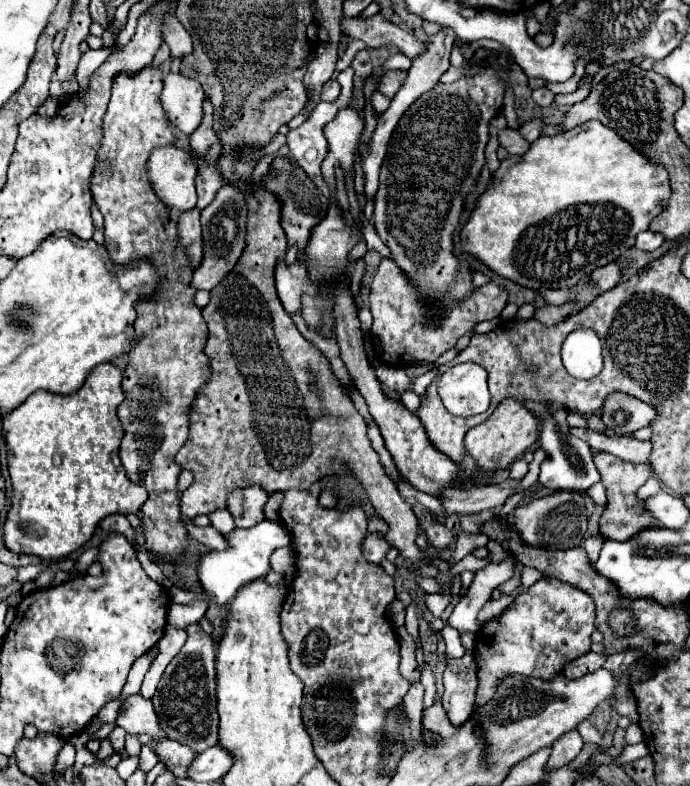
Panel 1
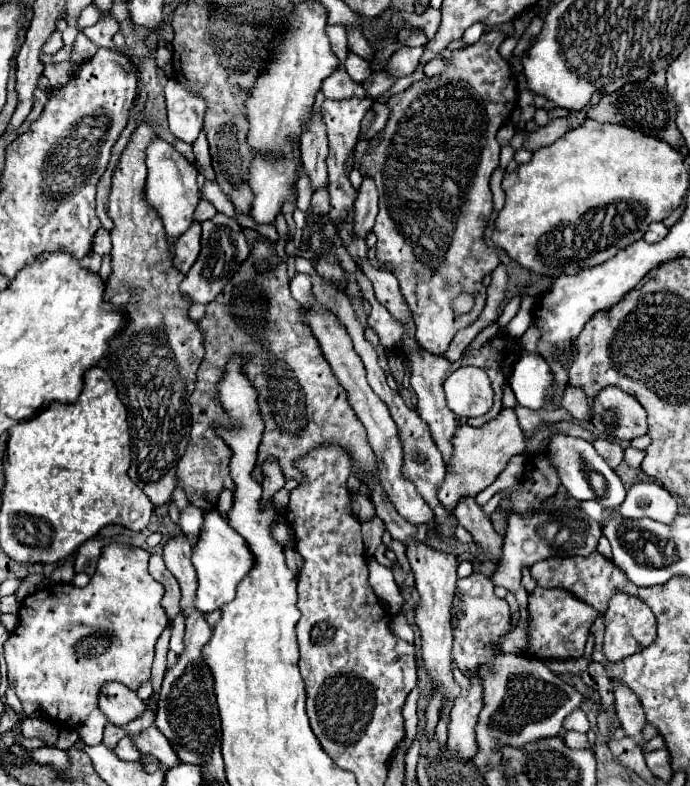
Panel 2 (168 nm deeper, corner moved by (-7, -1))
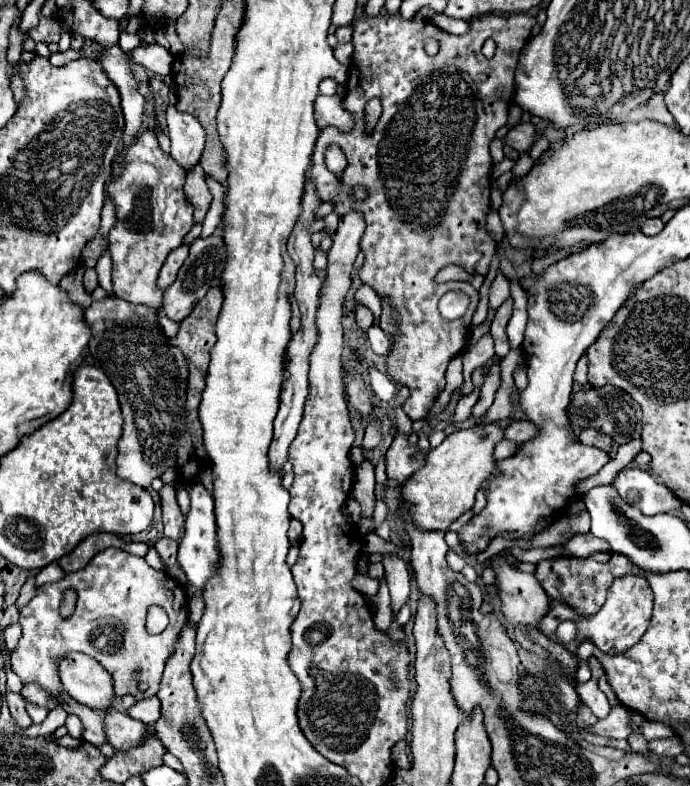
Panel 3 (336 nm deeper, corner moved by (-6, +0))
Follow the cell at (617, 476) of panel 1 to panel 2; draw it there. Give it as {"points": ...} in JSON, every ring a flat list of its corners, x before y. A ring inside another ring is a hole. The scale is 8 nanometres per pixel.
{"points":[[595,440,595,450,605,458,605,462,611,466,611,468,617,468,623,460,621,460,621,446,609,442,609,440]]}

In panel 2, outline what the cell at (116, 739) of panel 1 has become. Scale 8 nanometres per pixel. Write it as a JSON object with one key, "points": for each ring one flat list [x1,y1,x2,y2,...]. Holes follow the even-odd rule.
{"points":[[109,724,107,730,105,730,105,736,103,736,103,744,109,746,109,748,115,748,123,736,125,736,123,728,117,728,117,726]]}

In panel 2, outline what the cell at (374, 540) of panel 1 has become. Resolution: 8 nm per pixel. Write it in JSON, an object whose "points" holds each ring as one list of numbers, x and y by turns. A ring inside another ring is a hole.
{"points":[[377,516,369,522,363,522,363,544,365,544,369,558,373,558,373,552,381,546,383,532,385,532,385,524]]}

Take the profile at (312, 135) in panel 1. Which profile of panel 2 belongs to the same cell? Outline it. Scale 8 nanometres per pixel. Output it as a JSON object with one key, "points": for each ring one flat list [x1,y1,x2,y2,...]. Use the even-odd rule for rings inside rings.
{"points":[[327,186,317,188,317,190,313,192,311,206,315,206,313,210,317,210,317,212,315,212,315,218,317,218,317,216,325,216,325,214,329,212,329,188,327,188]]}

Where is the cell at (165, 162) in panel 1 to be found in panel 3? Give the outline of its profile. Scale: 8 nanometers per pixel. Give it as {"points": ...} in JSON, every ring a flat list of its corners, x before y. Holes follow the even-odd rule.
{"points":[[152,129,142,131,134,145,126,149,122,167,120,175,110,175,104,189,116,211,116,223,110,229,108,247,112,255,112,291,128,303,160,309,162,291,156,287,160,267,168,253,182,245,184,235,194,225,194,209,190,209,186,197,182,197,186,173,182,173,176,161,160,149]]}

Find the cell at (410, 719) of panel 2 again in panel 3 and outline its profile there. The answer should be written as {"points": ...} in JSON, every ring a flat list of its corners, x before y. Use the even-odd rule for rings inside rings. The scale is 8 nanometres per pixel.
{"points":[[400,741,392,749,392,761,400,769,410,769,410,763,408,763,408,757,406,757,406,747,408,747,408,743,406,741]]}

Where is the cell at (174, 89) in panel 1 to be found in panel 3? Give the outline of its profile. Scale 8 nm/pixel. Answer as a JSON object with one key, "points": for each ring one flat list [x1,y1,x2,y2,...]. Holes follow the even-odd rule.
{"points":[[168,107,168,137,172,141,170,155,184,169,190,171,202,157,204,151,204,129,188,113,178,113,176,107]]}

